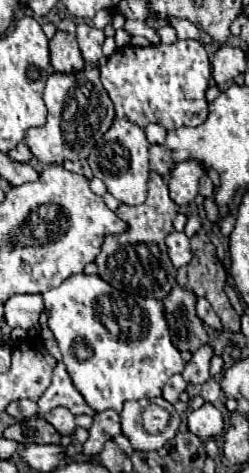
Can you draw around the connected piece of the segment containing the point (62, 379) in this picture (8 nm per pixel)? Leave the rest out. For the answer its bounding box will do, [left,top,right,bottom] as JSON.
[37,361,95,417]

